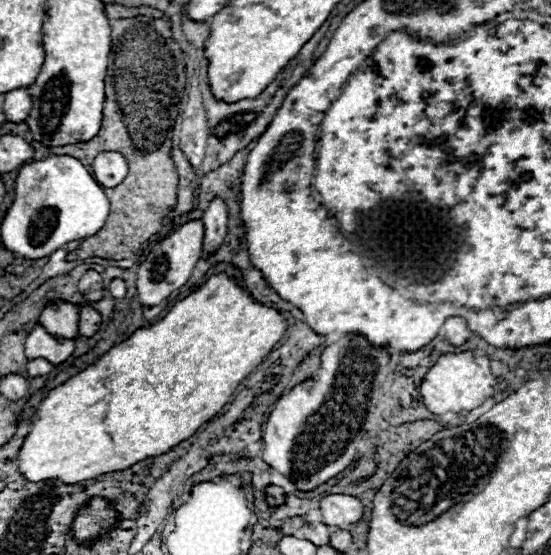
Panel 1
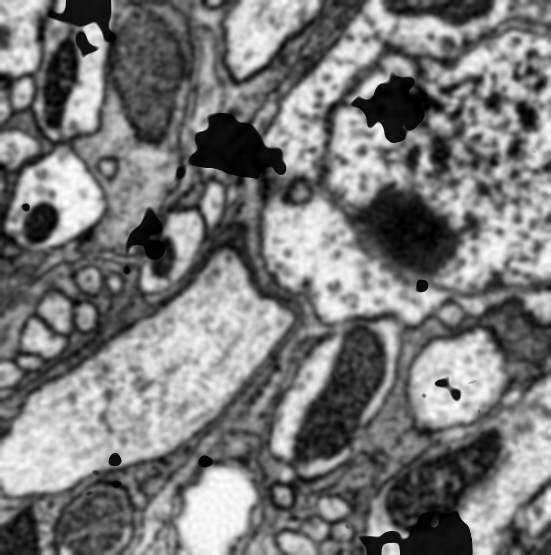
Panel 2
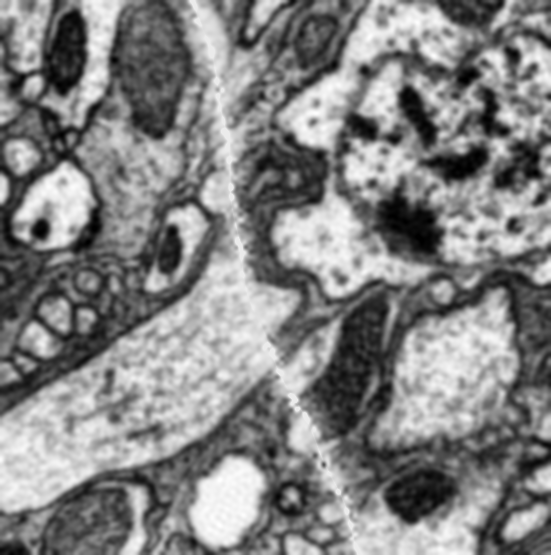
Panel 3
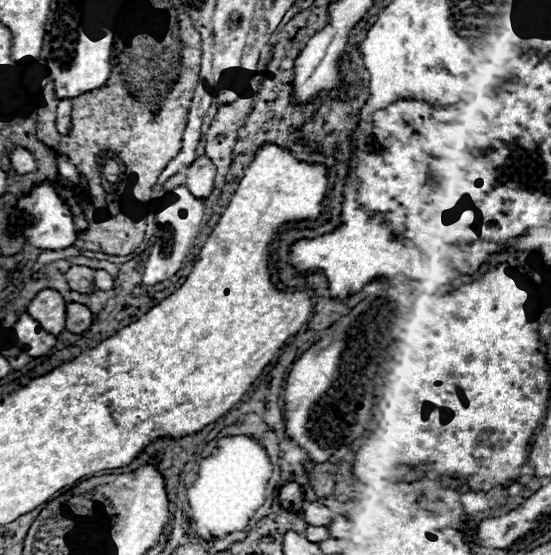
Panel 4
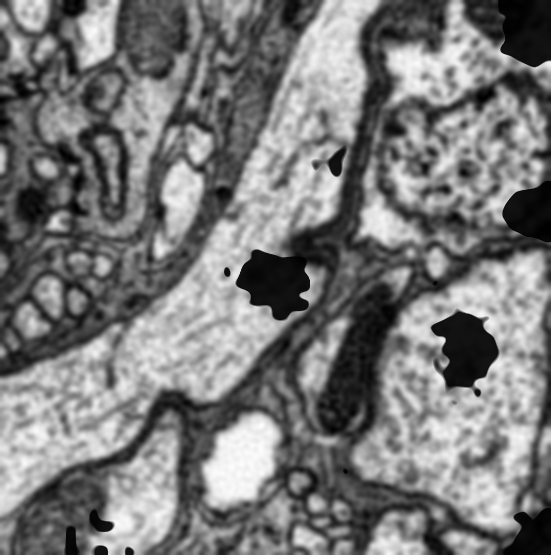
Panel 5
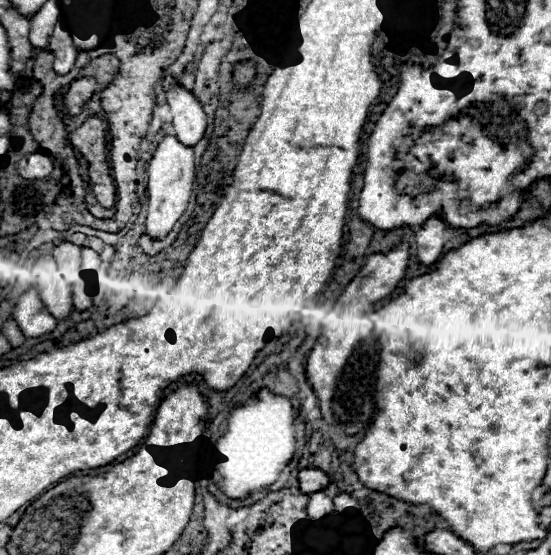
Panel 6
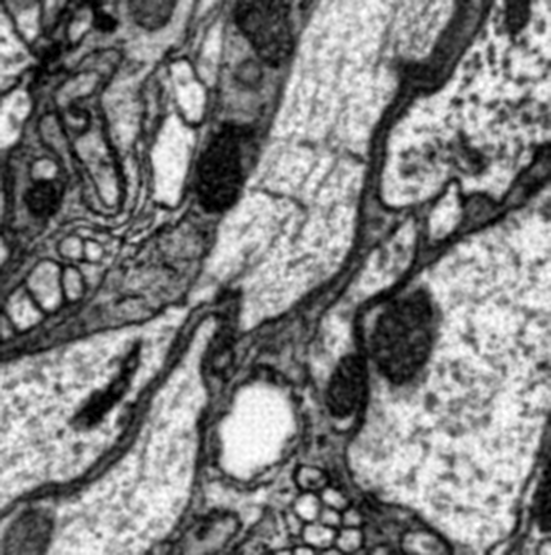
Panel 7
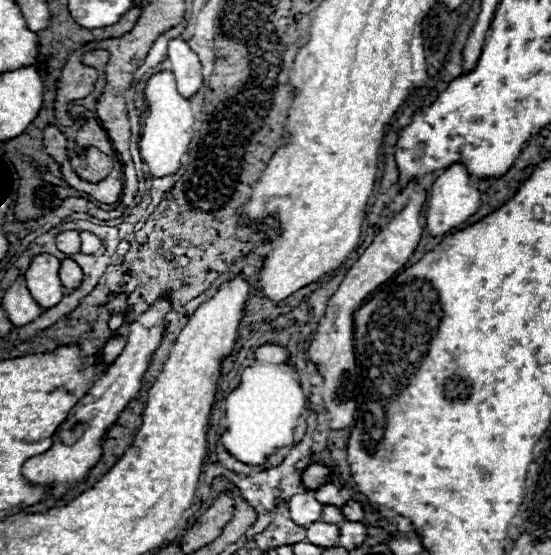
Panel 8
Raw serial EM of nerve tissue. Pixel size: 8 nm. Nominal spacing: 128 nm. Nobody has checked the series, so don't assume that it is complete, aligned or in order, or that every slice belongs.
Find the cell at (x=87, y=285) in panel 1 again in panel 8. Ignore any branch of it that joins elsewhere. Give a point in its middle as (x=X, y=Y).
(x=69, y=242)

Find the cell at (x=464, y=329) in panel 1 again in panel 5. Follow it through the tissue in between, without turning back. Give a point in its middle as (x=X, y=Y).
(x=438, y=262)

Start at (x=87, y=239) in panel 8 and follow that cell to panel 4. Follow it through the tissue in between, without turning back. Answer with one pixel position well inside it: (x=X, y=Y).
(x=104, y=280)

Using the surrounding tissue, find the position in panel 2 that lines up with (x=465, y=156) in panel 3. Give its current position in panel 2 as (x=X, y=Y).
(x=467, y=164)

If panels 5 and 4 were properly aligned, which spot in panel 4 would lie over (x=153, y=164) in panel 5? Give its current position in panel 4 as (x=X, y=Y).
(x=150, y=174)

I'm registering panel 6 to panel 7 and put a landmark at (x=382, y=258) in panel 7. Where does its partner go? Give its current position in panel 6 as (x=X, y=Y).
(x=375, y=257)

